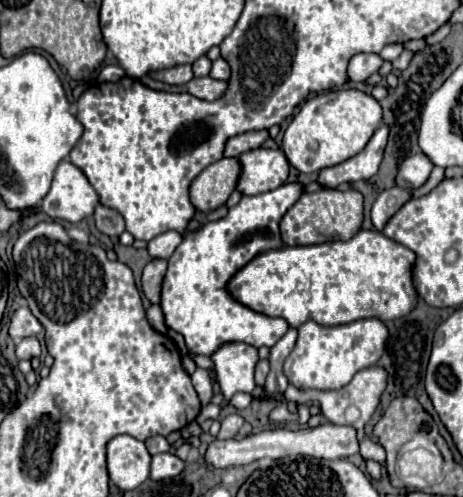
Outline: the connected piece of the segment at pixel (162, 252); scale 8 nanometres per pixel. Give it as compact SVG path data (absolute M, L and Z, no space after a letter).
M162 232L162 234L158 234L158 236L154 236L150 242L148 242L148 252L150 252L150 256L152 258L164 258L164 260L168 260L172 254L174 254L174 250L178 248L178 244L182 242L182 234L178 234L178 232Z

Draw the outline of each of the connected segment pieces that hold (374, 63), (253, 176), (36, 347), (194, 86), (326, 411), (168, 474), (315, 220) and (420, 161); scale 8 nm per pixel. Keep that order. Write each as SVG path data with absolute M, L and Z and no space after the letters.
M356 54L348 64L348 78L352 82L364 82L370 74L378 72L382 66L382 58L378 54Z
M256 148L240 156L242 174L238 190L242 194L262 194L282 186L288 180L290 164L282 150Z
M30 336L30 338L24 338L18 346L16 346L16 356L20 360L30 360L34 356L40 356L40 342L38 338Z
M204 76L204 78L192 78L188 84L186 84L188 92L196 98L202 98L202 100L216 100L220 96L224 96L226 88L228 88L228 82L224 80L214 80L210 76Z
M370 366L366 370L360 370L348 386L340 388L336 392L314 392L314 396L322 406L322 414L332 424L348 424L348 426L354 426L356 430L360 430L376 412L382 392L386 390L386 384L388 384L388 372L382 366Z
M156 454L152 456L152 466L150 466L150 478L152 480L168 480L178 476L184 470L184 462L176 454Z
M318 190L312 194L302 194L280 222L282 242L286 246L306 246L332 240L350 240L360 230L362 220L364 220L364 208L362 208L362 194L358 190L346 190L346 192Z
M424 152L412 154L400 162L398 174L396 174L396 186L406 190L416 190L428 180L432 168L434 164L428 156L424 156Z

